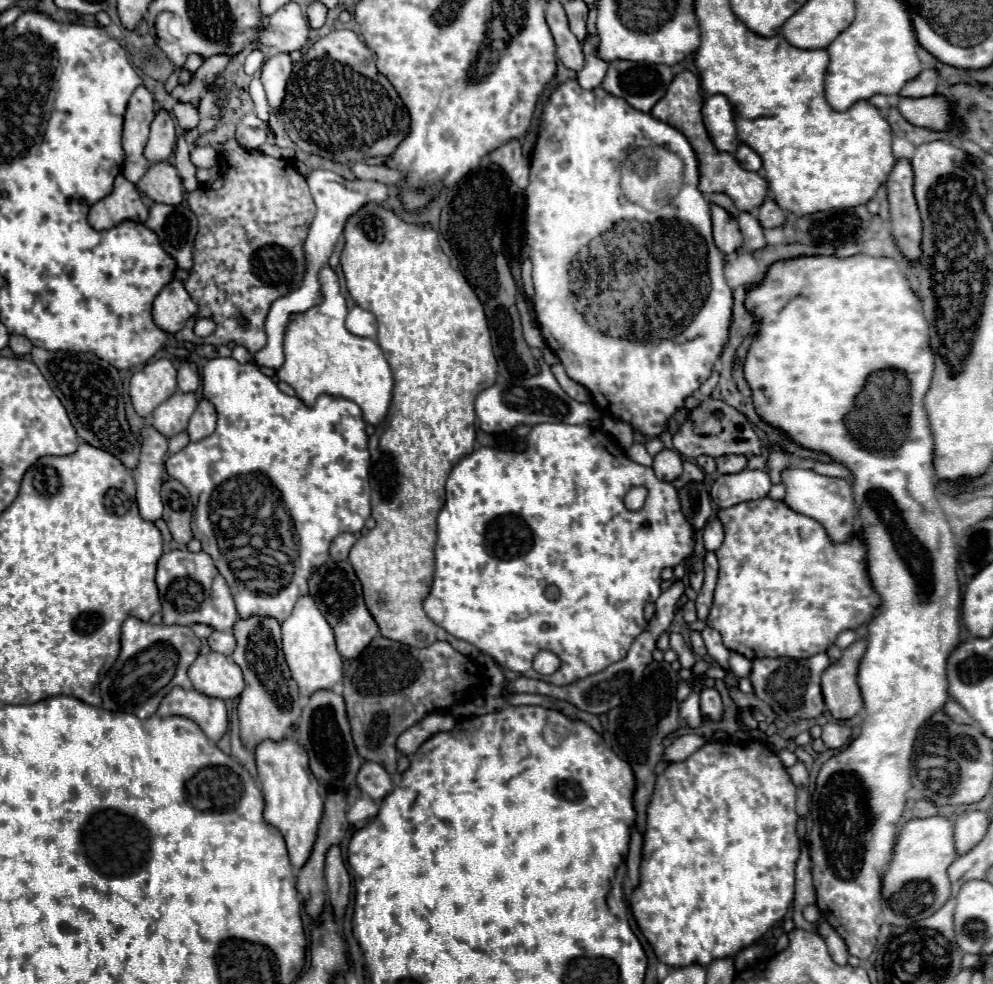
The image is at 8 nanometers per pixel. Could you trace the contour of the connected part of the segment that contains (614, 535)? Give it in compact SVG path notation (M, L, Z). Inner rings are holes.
M540 423L530 429L526 435L526 449L524 451L502 451L490 447L476 447L470 455L462 457L458 465L452 469L446 481L446 503L438 515L438 541L436 541L436 571L434 583L430 589L428 599L424 601L426 615L446 629L450 635L464 639L478 647L482 653L490 655L500 667L520 673L524 677L542 679L552 685L570 685L572 681L580 681L600 669L606 669L610 663L616 663L626 657L632 641L646 629L644 619L644 605L648 601L656 601L660 597L660 573L664 567L676 567L682 563L690 551L694 549L692 541L692 527L684 521L680 513L680 501L676 497L676 489L668 481L660 481L650 467L638 465L622 453L624 449L614 443L616 439L606 435L600 429L590 427L588 423L582 425L566 425L566 423ZM644 485L648 489L644 507L640 511L628 511L624 505L624 495L630 487ZM548 649L556 653L562 661L560 669L552 675L540 675L532 669L532 659L538 651Z

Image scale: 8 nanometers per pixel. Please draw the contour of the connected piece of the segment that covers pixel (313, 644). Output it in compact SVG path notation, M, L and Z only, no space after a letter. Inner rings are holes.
M310 595L300 597L300 601L296 601L294 605L292 615L282 623L282 649L292 677L298 683L300 693L306 697L320 689L332 689L344 675L342 655L336 649L332 627L328 625Z

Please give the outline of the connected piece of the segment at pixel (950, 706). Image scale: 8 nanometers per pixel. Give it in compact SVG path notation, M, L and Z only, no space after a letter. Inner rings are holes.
M948 701L946 707L944 707L944 711L946 711L954 721L960 721L960 723L974 723L974 719L966 713L966 709L964 709L960 703L956 703L956 701Z

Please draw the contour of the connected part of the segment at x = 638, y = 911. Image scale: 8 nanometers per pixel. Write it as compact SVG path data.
M730 739L726 741L708 741L704 743L696 753L692 753L688 759L670 763L664 773L656 777L654 793L650 797L648 809L646 809L646 831L644 831L644 845L642 845L642 863L640 863L640 883L632 891L630 903L634 919L642 931L642 935L650 941L654 947L658 959L670 967L686 967L692 963L708 965L714 959L728 957L738 953L740 949L752 945L754 941L762 939L776 923L780 923L788 911L788 905L794 897L794 867L800 855L800 839L796 833L796 787L782 765L780 757L774 749L770 749L762 741L750 741L744 747L740 743L734 743Z

